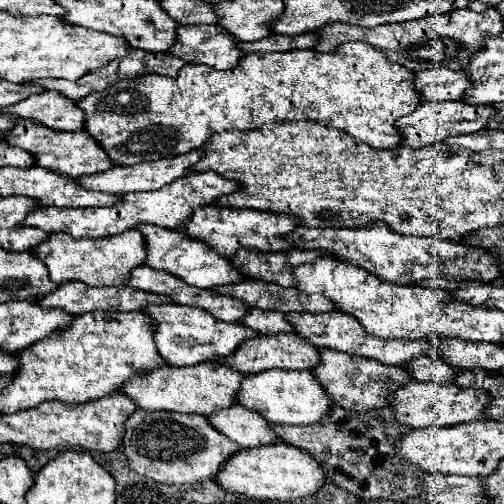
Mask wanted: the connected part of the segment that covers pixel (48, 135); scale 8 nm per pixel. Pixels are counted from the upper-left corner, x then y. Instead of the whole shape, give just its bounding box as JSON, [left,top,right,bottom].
[5,120,113,178]

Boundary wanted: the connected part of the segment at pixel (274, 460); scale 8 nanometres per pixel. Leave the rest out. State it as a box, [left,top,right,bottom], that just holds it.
[213,444,325,500]

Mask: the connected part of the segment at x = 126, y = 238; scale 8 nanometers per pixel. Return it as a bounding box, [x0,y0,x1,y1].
[31,230,145,286]

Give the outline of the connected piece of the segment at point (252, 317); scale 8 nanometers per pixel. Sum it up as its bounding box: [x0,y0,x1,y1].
[241,308,291,334]

